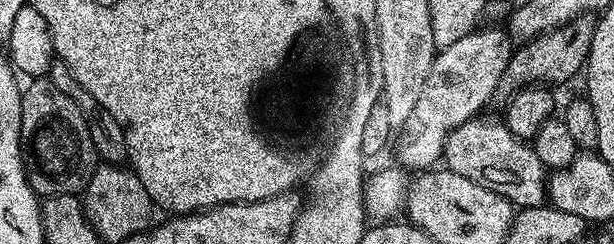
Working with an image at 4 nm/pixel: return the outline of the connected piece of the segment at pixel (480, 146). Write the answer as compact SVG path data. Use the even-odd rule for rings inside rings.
M480 115L461 123L447 137L442 160L446 168L457 175L465 175L465 179L473 179L473 183L492 189L516 207L544 204L548 196L548 170L541 159L537 159L534 148L513 136L502 120L490 121L487 115Z

